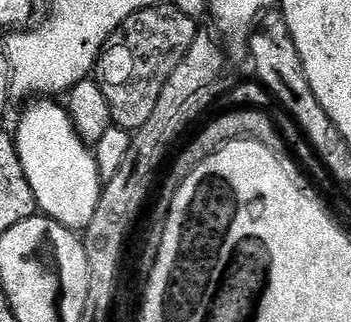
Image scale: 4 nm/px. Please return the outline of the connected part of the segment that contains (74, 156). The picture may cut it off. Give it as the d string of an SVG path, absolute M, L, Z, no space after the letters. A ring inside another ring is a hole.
M38 98L31 104L34 105L18 120L16 143L20 162L24 166L24 174L28 178L28 186L32 186L37 211L60 222L65 228L84 230L92 222L92 214L96 214L96 206L100 202L104 187L103 178L98 173L94 161L94 153L76 134L70 121L70 114L61 103L50 98Z

